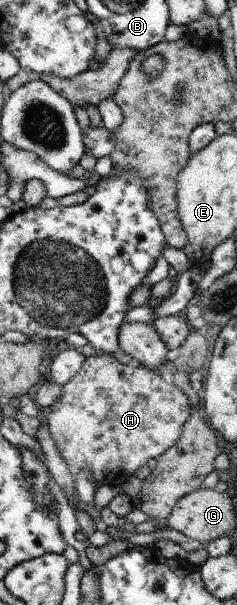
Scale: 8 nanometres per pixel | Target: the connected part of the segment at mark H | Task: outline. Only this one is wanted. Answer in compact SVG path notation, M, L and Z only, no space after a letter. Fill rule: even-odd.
M104 354L95 357L88 357L86 361L82 363L80 371L74 375L74 378L70 379L70 381L62 387L62 395L60 395L60 398L54 403L54 405L44 409L41 408L41 414L45 416L43 422L48 425L48 430L56 444L56 449L58 449L60 457L62 457L64 462L68 464L70 472L76 474L84 466L90 467L90 471L94 473L94 478L97 479L97 483L101 478L108 478L109 475L134 476L134 473L136 473L140 467L146 465L150 459L160 458L160 455L163 455L168 449L170 449L170 447L172 447L172 445L175 445L178 442L180 435L182 435L182 427L184 427L184 423L188 421L190 413L191 405L186 394L176 387L176 385L164 381L160 374L154 373L153 371L150 371L150 369L146 369L146 367L142 367L135 363L123 365L114 357L114 355Z

